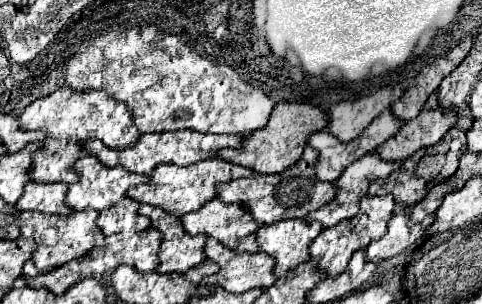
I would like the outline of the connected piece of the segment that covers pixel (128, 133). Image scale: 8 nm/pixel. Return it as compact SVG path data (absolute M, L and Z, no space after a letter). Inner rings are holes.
M60 88L44 98L38 98L18 116L18 126L22 130L38 130L46 134L46 138L38 142L40 148L36 150L32 166L28 170L34 182L74 182L78 176L70 172L70 166L82 158L82 154L74 150L74 146L78 146L82 140L98 138L110 148L126 148L140 138L126 106L122 106L122 102L114 102L106 94L92 90L76 92L70 88Z

